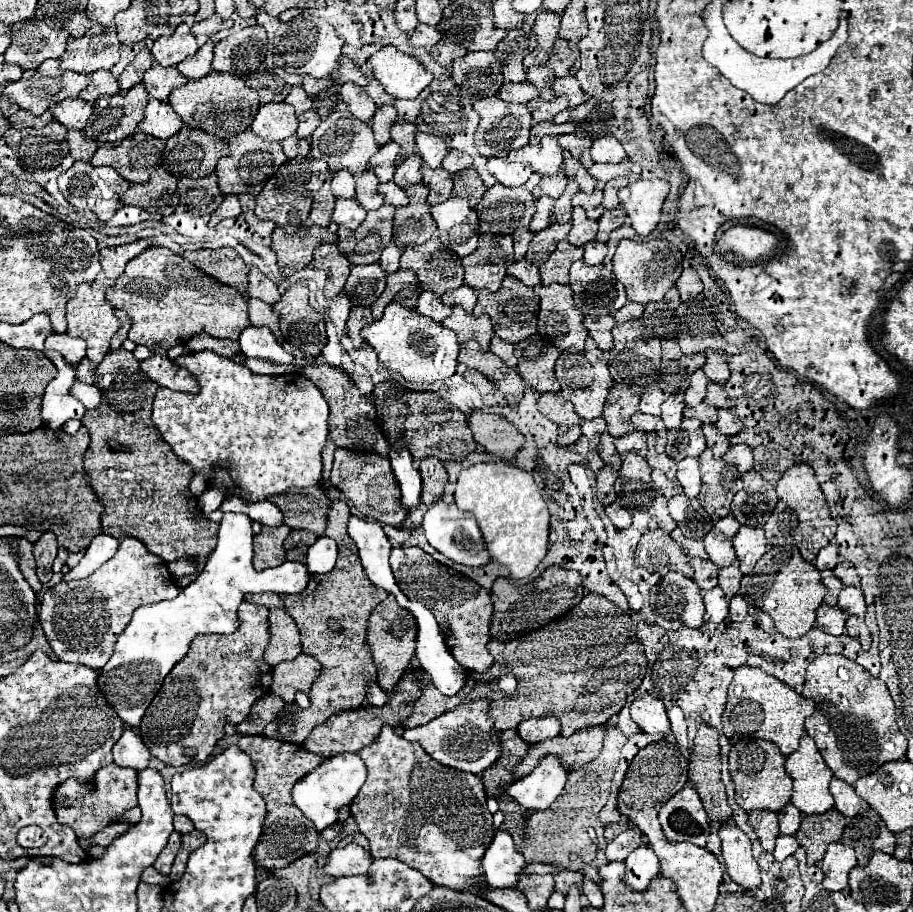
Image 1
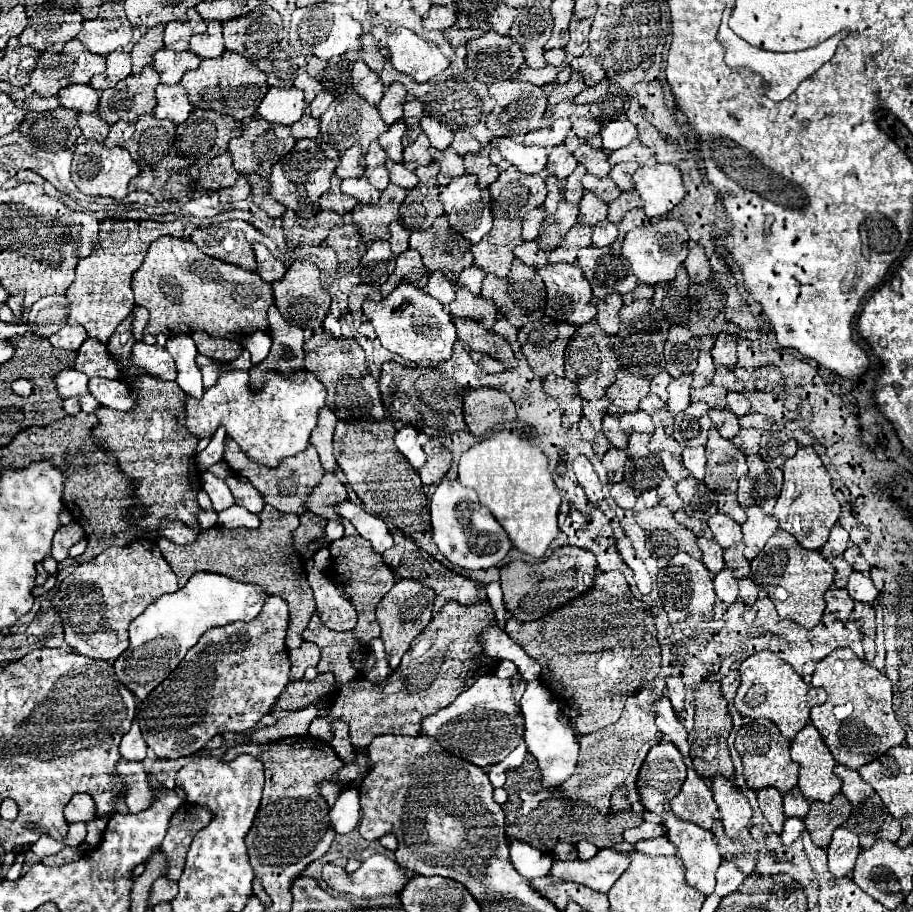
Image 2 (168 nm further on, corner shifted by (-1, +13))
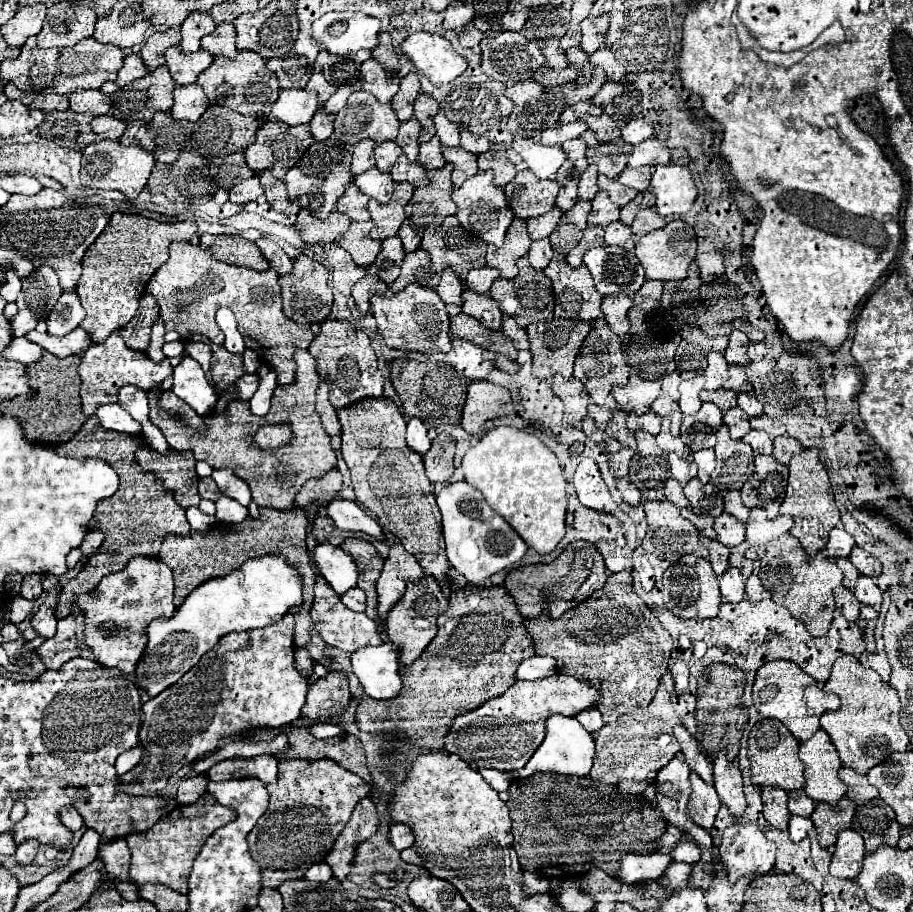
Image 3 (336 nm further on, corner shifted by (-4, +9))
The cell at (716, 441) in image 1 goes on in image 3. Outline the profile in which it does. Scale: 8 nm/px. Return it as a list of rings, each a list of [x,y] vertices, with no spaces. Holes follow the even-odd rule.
[[[738,407],[730,409],[728,413],[724,413],[722,421],[724,421],[724,425],[730,429],[730,437],[732,437],[732,439],[742,439],[742,437],[750,431],[748,417],[746,417],[746,413],[742,413],[742,409],[738,409]]]

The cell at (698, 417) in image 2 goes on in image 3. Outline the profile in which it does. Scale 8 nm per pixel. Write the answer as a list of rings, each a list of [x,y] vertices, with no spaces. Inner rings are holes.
[[[704,403],[696,415],[684,417],[680,437],[690,451],[714,447],[716,443],[714,433],[720,425],[722,425],[722,411],[714,403]]]

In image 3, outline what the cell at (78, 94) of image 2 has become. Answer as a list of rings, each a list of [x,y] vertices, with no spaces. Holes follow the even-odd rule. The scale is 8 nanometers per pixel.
[[[76,89],[68,95],[70,109],[74,113],[92,113],[92,115],[106,115],[110,109],[110,97],[102,91],[82,91]]]

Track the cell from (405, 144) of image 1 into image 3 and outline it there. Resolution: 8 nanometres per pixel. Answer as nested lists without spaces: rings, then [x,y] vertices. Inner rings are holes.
[[[426,93],[418,95],[418,99],[414,103],[414,117],[422,125],[420,143],[424,143],[424,141],[434,137],[434,123],[432,123],[432,119],[434,119],[436,113],[438,113],[438,103],[430,95],[426,95]]]

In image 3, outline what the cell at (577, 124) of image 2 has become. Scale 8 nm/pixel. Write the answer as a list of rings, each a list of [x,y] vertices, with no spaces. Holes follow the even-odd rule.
[[[605,113],[601,116],[590,116],[586,124],[601,143],[615,141],[621,135],[620,127]]]

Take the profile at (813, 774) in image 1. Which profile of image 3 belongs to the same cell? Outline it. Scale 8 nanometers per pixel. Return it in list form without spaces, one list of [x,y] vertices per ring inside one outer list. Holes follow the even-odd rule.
[[[820,729],[808,741],[800,743],[800,759],[806,767],[806,795],[814,801],[838,805],[840,797],[846,793],[846,785],[838,779],[838,769],[842,763],[826,731]]]

